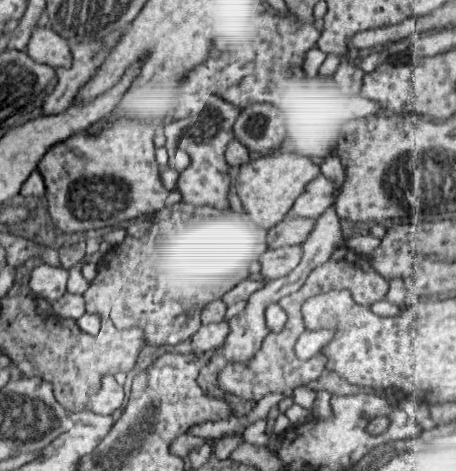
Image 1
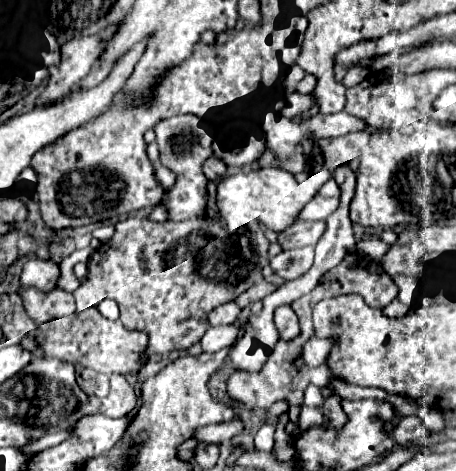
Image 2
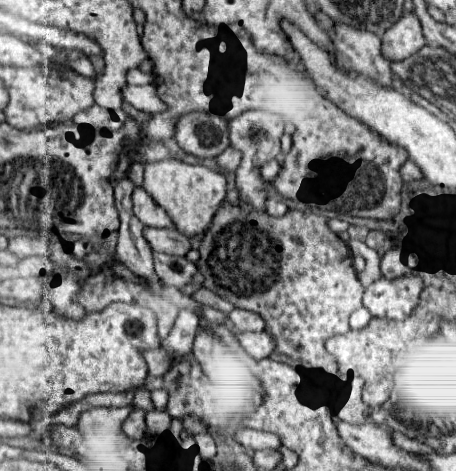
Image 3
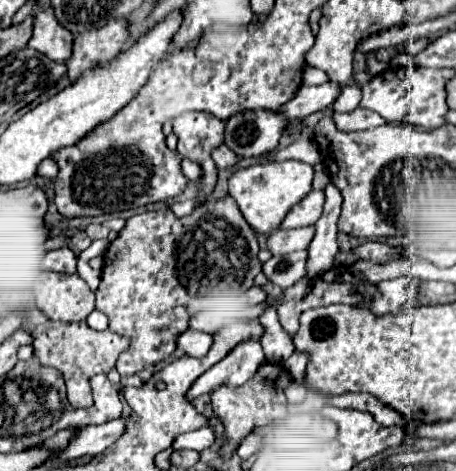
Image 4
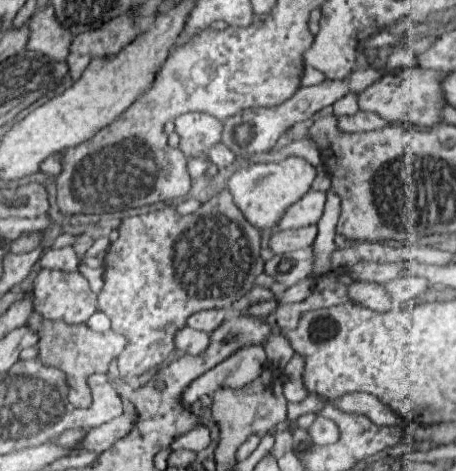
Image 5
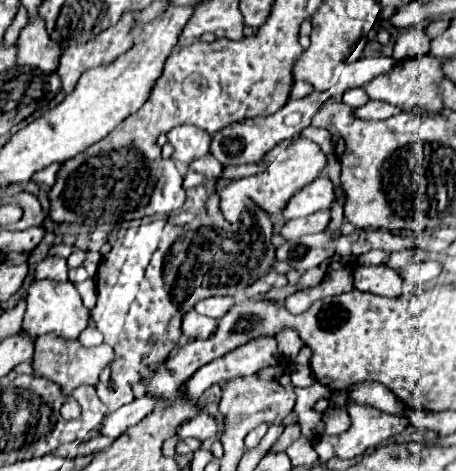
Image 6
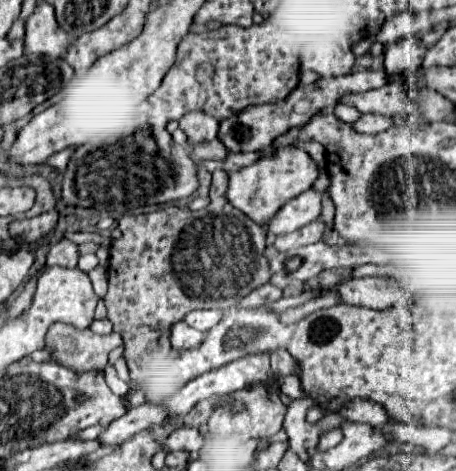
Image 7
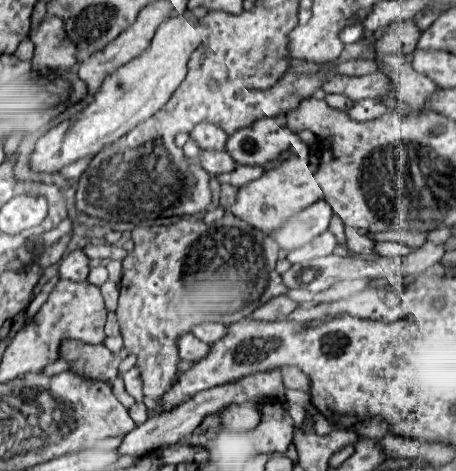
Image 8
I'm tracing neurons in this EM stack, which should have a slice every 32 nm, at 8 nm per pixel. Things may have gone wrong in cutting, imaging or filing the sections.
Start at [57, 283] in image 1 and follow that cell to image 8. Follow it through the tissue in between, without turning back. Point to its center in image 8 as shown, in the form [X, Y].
[76, 267]

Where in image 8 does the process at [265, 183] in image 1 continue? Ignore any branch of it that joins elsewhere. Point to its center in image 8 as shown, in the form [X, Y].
[267, 204]

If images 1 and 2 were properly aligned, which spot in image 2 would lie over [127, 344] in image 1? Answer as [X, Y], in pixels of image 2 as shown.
[137, 347]

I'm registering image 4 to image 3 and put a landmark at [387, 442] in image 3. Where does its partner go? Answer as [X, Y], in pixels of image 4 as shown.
[68, 442]

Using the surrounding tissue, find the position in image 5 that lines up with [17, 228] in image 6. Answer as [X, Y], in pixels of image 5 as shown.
[26, 215]

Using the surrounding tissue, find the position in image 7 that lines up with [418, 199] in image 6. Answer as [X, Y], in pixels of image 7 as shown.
[409, 212]

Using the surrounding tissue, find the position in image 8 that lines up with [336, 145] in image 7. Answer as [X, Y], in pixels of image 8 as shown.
[326, 132]

